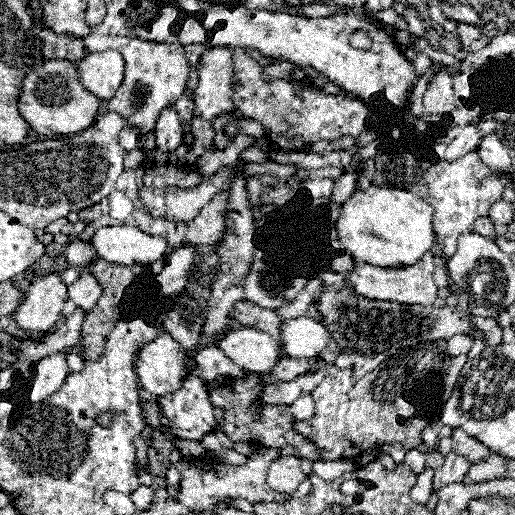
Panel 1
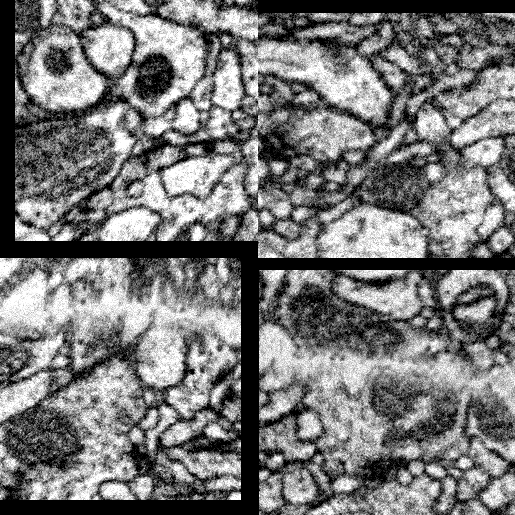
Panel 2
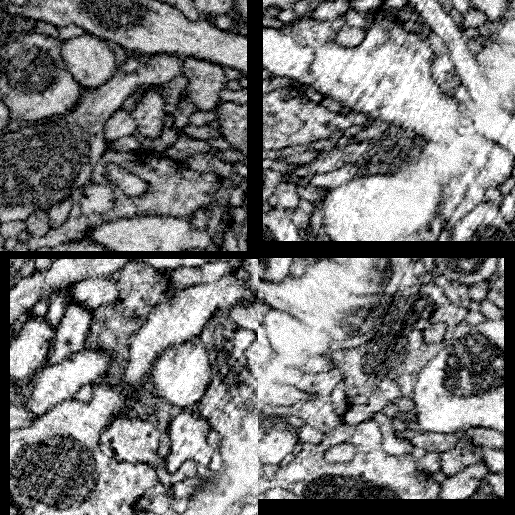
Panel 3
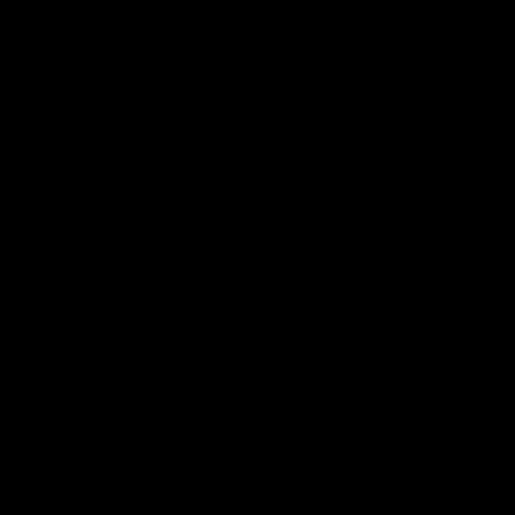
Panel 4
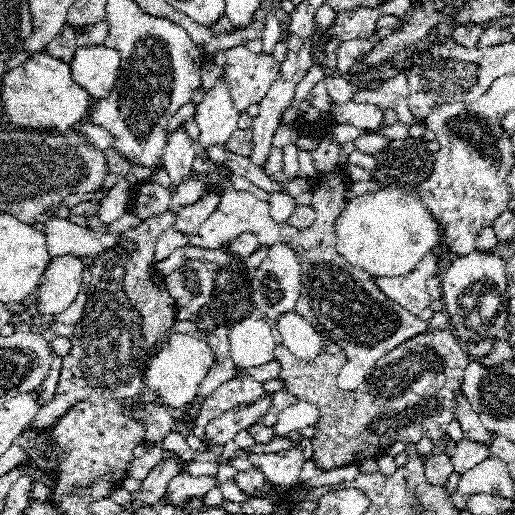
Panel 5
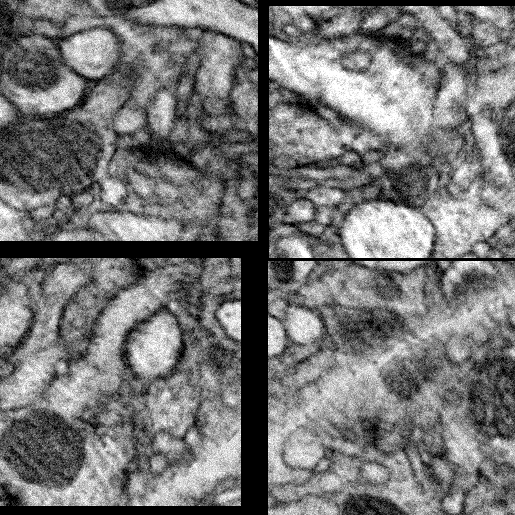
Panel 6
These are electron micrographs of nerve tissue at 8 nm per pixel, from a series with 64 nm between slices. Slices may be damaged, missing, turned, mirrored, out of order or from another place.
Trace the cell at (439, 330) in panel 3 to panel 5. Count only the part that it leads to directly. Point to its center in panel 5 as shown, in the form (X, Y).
(478, 350)

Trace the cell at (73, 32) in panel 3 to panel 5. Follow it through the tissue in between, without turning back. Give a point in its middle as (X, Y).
(160, 67)

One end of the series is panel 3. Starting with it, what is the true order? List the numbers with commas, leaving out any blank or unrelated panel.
3, 6, 1, 2, 5

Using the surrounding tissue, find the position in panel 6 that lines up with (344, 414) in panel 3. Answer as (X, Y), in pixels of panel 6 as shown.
(373, 431)

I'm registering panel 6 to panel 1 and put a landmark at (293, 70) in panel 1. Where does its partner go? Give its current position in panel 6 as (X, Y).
(291, 94)

